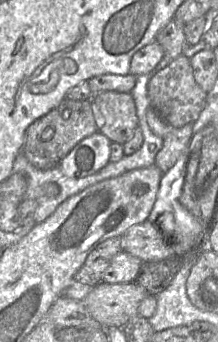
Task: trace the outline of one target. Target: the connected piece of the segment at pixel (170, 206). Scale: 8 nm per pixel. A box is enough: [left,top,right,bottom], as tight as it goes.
[148,148,193,242]

